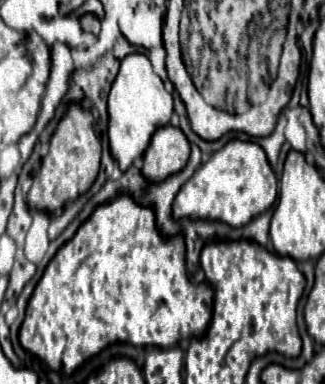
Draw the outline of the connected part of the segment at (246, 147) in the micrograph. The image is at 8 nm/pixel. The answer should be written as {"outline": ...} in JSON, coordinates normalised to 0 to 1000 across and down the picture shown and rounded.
{"outline":[[[711,365],[668,391],[643,422],[618,427],[600,453],[557,484],[538,531],[538,568],[680,573],[705,589],[754,589],[772,568],[840,536],[852,516],[852,458],[815,411],[815,391],[785,370]]]}

